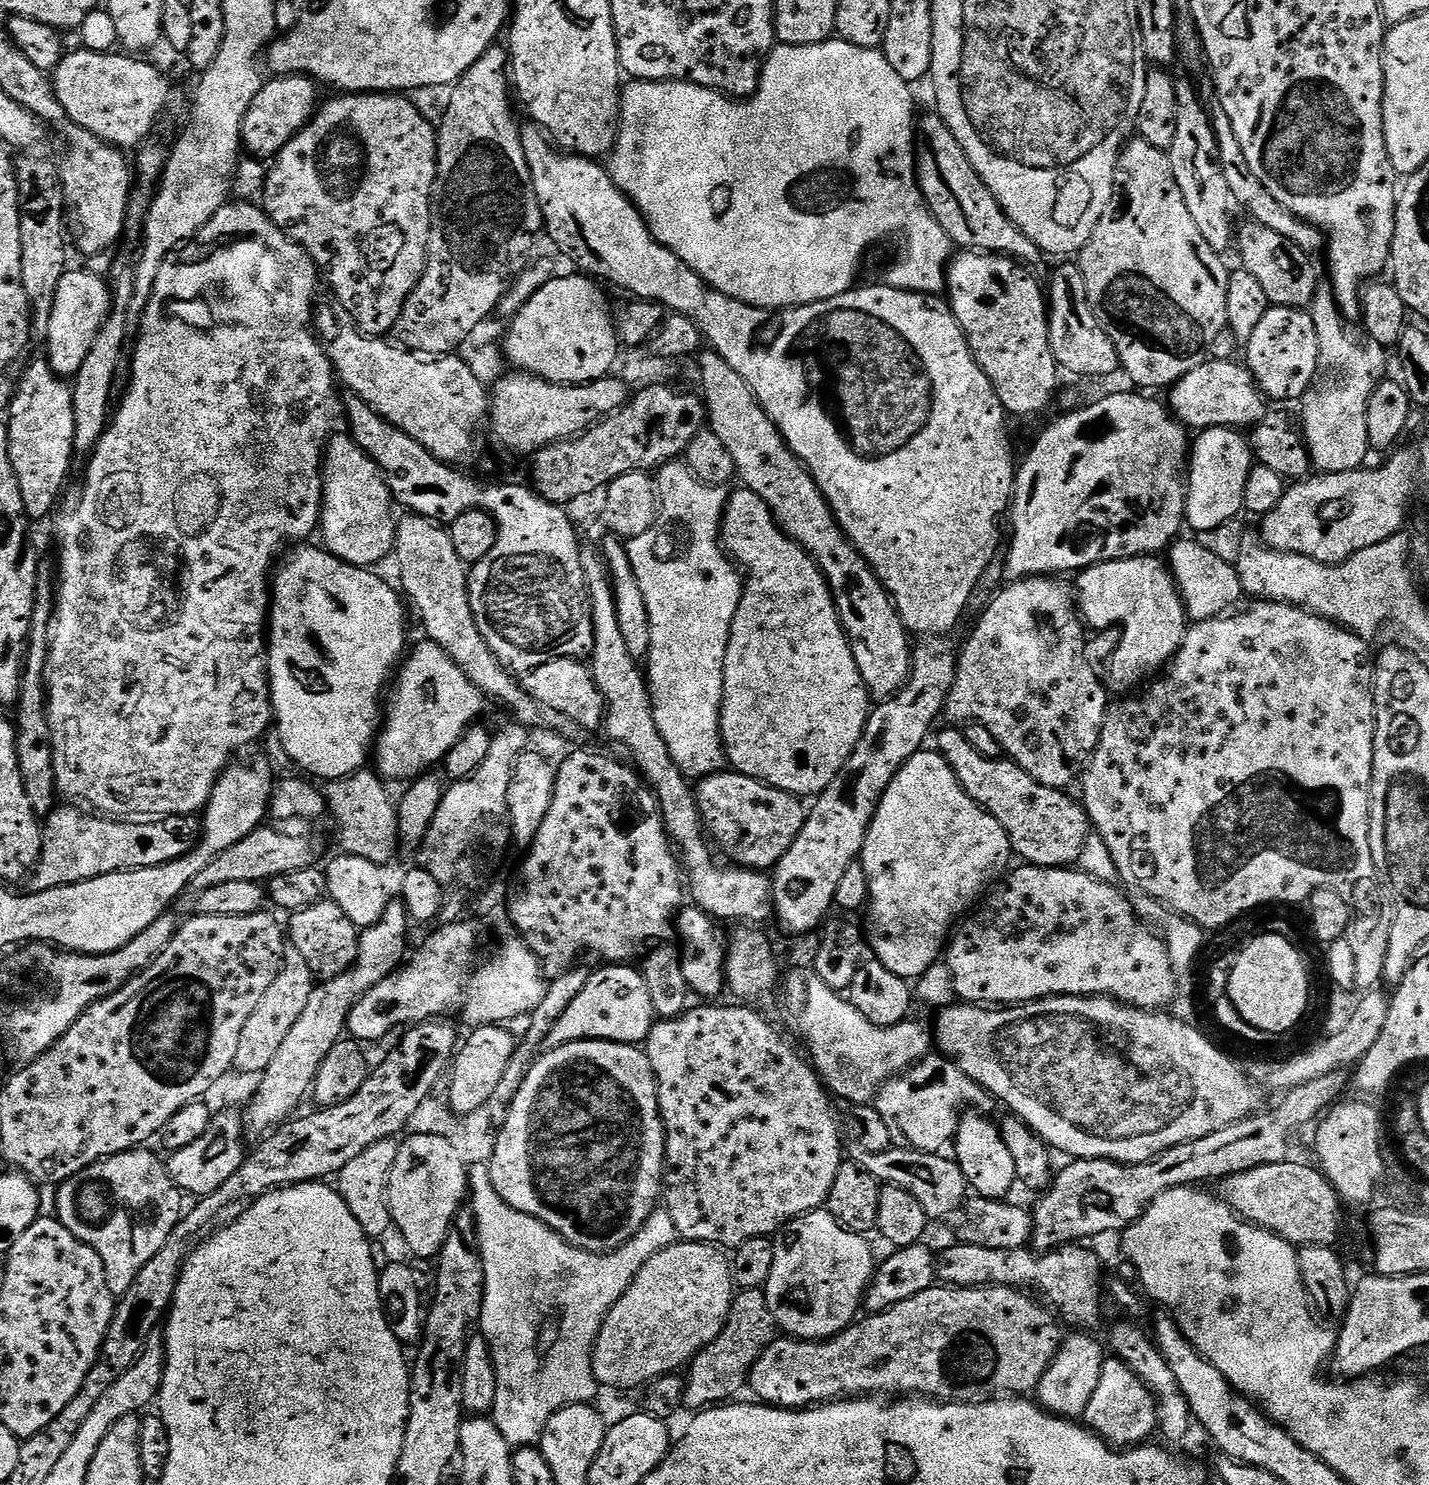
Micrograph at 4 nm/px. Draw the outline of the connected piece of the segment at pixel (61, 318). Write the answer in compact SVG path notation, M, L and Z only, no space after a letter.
M65 271L62 282L58 282L46 341L48 365L65 378L75 378L78 370L82 370L82 362L86 362L86 354L90 354L90 346L94 346L94 338L98 338L100 328L112 309L112 296L101 277L99 280L92 272L72 271Z

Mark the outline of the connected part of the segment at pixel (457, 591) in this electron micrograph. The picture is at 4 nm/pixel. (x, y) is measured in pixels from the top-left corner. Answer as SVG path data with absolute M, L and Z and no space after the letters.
M404 514L396 522L396 546L394 561L400 571L403 595L416 607L420 615L423 635L442 646L446 654L468 675L468 680L478 686L487 697L501 700L516 715L515 723L520 726L536 726L541 723L545 709L525 690L523 683L498 662L494 650L486 646L478 622L474 622L474 610L470 606L468 593L469 565L458 558L454 542L450 542L447 527L424 516Z

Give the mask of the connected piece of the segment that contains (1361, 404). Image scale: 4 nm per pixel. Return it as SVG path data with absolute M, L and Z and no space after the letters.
M1317 291L1313 295L1310 311L1314 318L1314 330L1318 330L1321 365L1325 369L1332 368L1333 374L1340 377L1333 384L1320 389L1317 387L1303 397L1304 413L1300 416L1299 427L1302 429L1304 445L1308 448L1308 456L1321 473L1349 472L1365 467L1367 460L1364 459L1370 455L1366 410L1370 394L1374 394L1380 381L1385 379L1384 367L1388 360L1390 364L1390 356L1378 342L1367 338L1359 340L1348 333L1349 321L1336 307L1331 291Z

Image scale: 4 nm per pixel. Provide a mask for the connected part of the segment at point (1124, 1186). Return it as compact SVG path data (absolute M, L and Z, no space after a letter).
M1335 1068L1332 1072L1328 1074L1322 1074L1322 1078L1314 1078L1312 1082L1306 1082L1302 1086L1297 1088L1287 1089L1283 1093L1284 1101L1281 1102L1277 1108L1272 1108L1267 1112L1267 1110L1261 1110L1251 1116L1242 1118L1241 1120L1235 1120L1230 1126L1222 1126L1222 1130L1214 1130L1214 1134L1206 1134L1206 1138L1198 1138L1198 1142L1182 1142L1178 1146L1174 1146L1170 1150L1166 1150L1160 1156L1155 1156L1150 1162L1142 1162L1141 1164L1119 1164L1113 1160L1078 1160L1073 1159L1068 1162L1068 1165L1064 1169L1057 1171L1053 1175L1050 1183L1047 1185L1044 1197L1037 1202L1036 1208L1031 1209L1032 1213L1032 1238L1030 1241L1031 1247L1035 1249L1037 1253L1050 1252L1053 1248L1057 1247L1058 1241L1060 1242L1084 1242L1087 1236L1104 1236L1107 1232L1116 1232L1116 1234L1123 1233L1125 1228L1130 1227L1135 1220L1140 1218L1146 1209L1152 1205L1162 1194L1166 1194L1166 1190L1174 1190L1175 1188L1183 1188L1185 1186L1204 1186L1207 1185L1207 1180L1217 1180L1217 1182L1223 1182L1228 1179L1229 1176L1234 1174L1242 1174L1246 1170L1251 1168L1257 1168L1263 1164L1282 1164L1289 1159L1288 1147L1292 1144L1292 1135L1295 1134L1296 1130L1303 1126L1303 1124L1308 1124L1313 1120L1313 1122L1319 1121L1321 1117L1325 1115L1345 1095L1344 1087L1350 1084L1350 1072L1348 1068Z

